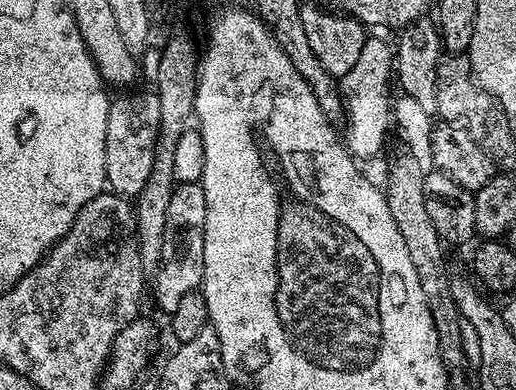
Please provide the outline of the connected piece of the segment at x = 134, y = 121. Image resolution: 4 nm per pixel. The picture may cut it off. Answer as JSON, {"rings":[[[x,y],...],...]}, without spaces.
{"rings":[[[147,89],[141,93],[116,96],[106,119],[105,165],[108,188],[121,197],[138,198],[152,173],[155,147],[159,139],[161,103],[156,94]]]}

